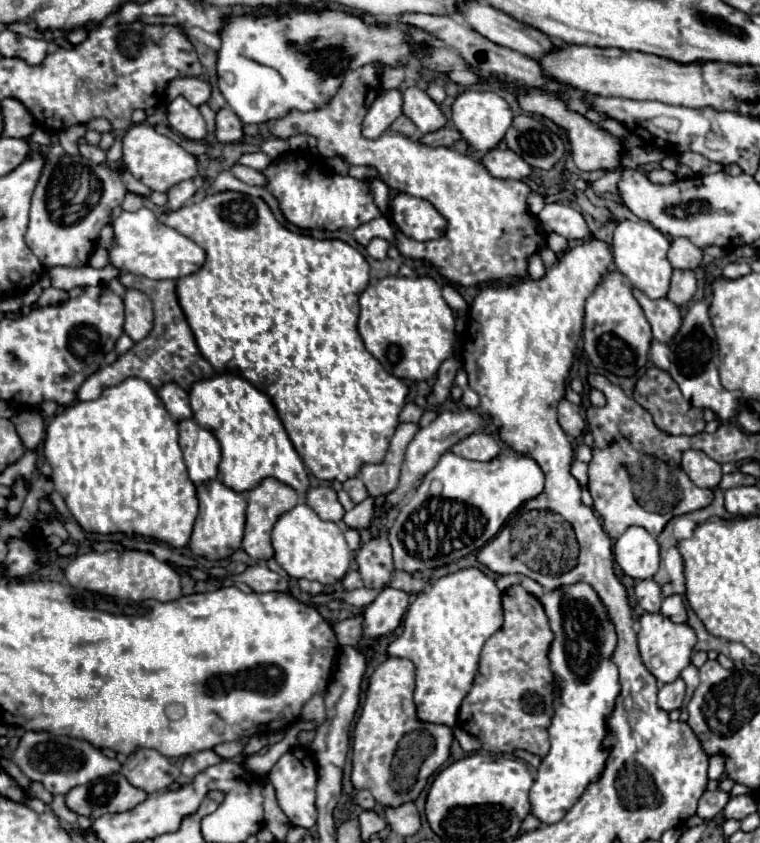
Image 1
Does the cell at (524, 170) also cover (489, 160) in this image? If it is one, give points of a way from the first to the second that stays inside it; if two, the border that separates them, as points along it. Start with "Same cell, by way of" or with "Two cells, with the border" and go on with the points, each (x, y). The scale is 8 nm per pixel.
Same cell, by way of (504, 171)

